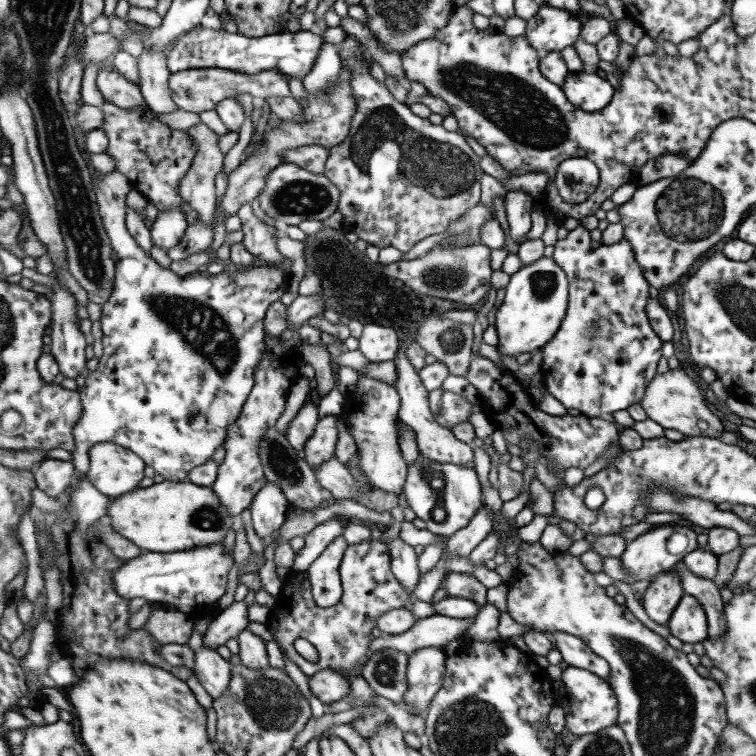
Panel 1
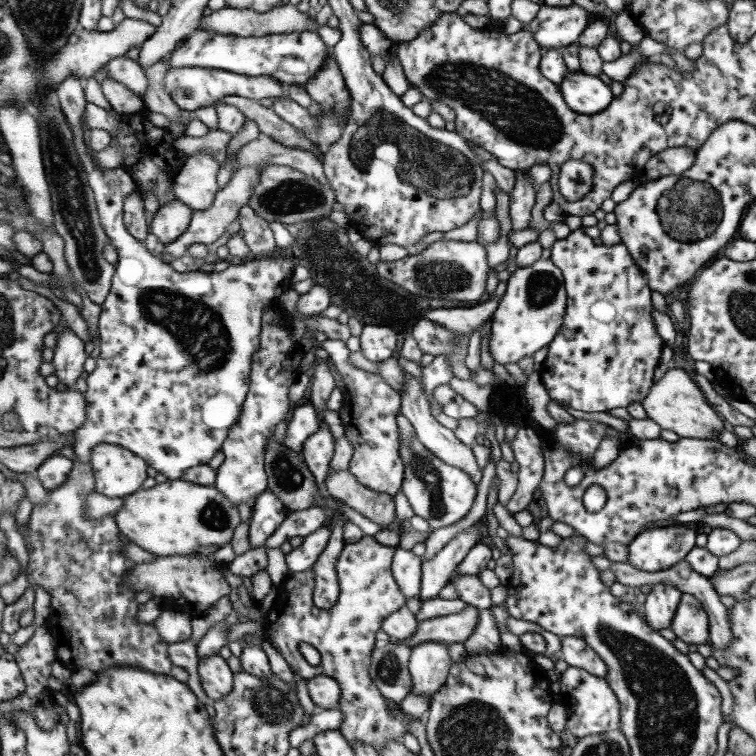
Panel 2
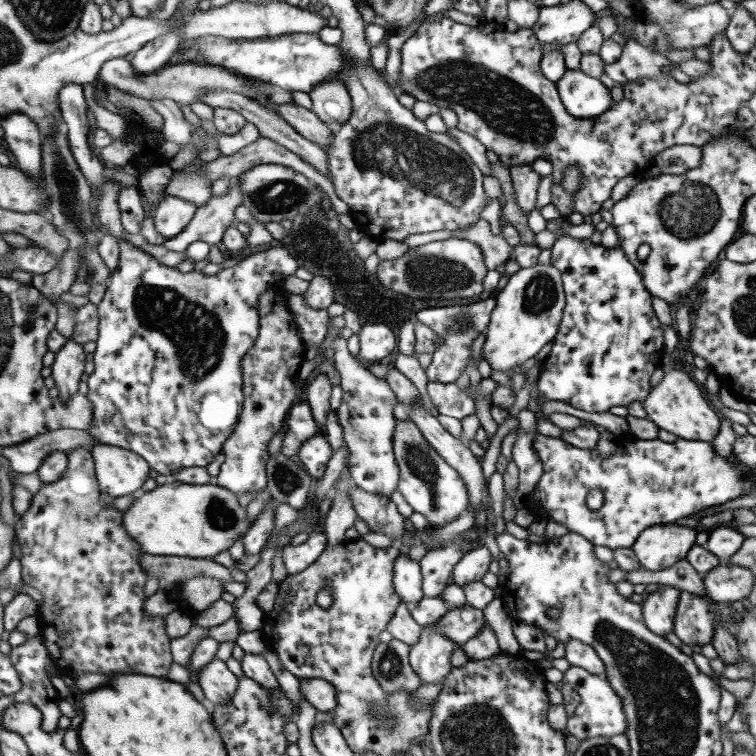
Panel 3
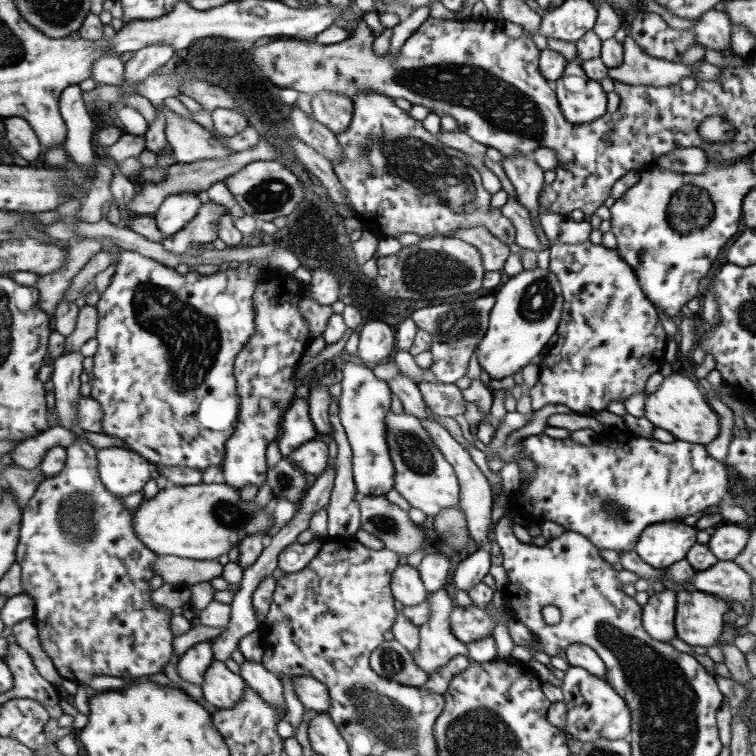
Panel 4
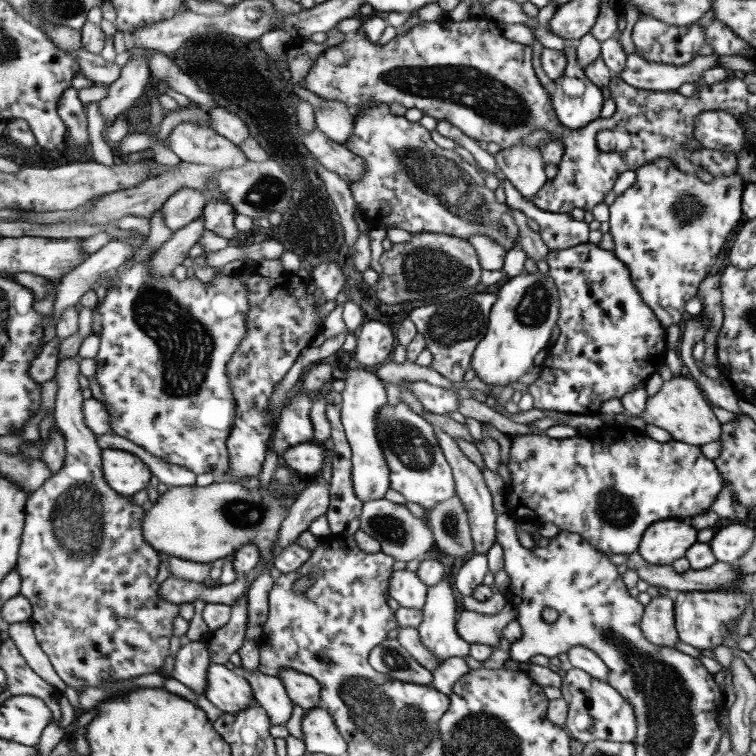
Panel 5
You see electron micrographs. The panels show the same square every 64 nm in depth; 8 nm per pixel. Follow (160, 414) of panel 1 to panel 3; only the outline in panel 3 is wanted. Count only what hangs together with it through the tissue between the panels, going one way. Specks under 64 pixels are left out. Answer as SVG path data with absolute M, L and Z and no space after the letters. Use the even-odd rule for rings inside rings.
M77 82L59 92L63 124L69 130L69 142L75 154L75 160L85 174L85 178L101 192L99 206L99 226L105 226L111 236L119 240L121 254L119 266L109 278L109 290L99 304L101 332L97 340L95 354L95 372L89 376L89 398L95 404L95 426L87 430L101 444L121 446L141 454L155 472L173 480L173 474L187 468L205 468L213 460L223 460L223 450L227 440L235 434L235 428L243 416L245 392L243 392L243 356L255 348L261 334L261 296L267 290L277 290L285 284L289 276L301 270L299 260L285 246L273 246L269 250L257 252L255 256L243 258L237 266L219 270L215 276L203 272L179 272L161 264L157 258L147 252L121 242L125 230L123 212L119 206L119 194L127 186L139 188L139 176L129 176L123 168L113 168L113 176L107 180L103 174L109 168L103 164L99 152L89 140L91 132L91 114L85 100L85 86Z

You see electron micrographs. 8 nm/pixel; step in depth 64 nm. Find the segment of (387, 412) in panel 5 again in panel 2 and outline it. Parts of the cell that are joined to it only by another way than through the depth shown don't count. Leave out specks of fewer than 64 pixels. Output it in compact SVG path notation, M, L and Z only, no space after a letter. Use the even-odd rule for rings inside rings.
M413 434L413 438L403 444L399 438L399 458L403 460L403 482L401 482L401 492L407 498L413 516L423 518L429 524L429 532L453 526L461 520L465 520L467 512L471 512L475 496L477 496L477 486L459 468L447 466L443 460L433 456Z

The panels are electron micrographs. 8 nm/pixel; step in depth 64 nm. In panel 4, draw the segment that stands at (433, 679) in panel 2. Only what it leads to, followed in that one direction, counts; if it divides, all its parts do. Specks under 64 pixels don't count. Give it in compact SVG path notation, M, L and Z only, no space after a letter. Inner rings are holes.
M439 588L427 596L429 600L429 618L419 626L419 644L417 652L411 654L411 660L421 668L421 672L433 674L439 666L443 668L453 656L465 656L467 648L451 632L451 612L453 598Z

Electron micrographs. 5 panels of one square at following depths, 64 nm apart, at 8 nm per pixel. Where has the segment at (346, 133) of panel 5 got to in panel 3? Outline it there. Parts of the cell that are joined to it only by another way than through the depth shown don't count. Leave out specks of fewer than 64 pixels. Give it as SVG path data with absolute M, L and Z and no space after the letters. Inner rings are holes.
M337 78L323 84L321 88L315 88L313 94L309 94L313 100L313 112L321 116L323 122L331 124L345 124L351 114L351 98L347 94L345 84L341 84Z

